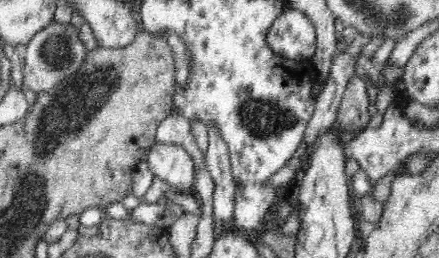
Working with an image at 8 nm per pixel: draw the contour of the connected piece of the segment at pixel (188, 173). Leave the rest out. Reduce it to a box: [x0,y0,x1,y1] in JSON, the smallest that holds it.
[145,142,194,193]

